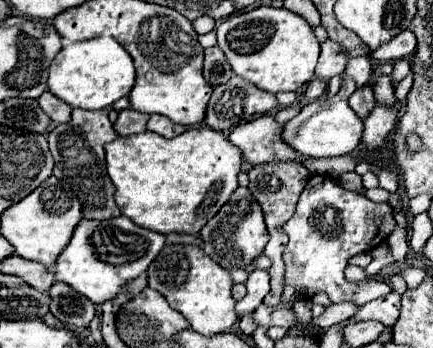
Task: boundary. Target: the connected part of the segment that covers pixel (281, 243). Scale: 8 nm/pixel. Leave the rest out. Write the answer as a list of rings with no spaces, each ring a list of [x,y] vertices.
[[[277,162],[277,164],[255,166],[247,174],[249,174],[249,190],[253,192],[253,196],[257,198],[259,206],[263,210],[267,232],[269,232],[269,242],[267,242],[263,254],[273,262],[273,266],[269,268],[269,272],[271,272],[271,292],[265,296],[263,302],[269,304],[269,306],[275,306],[275,304],[279,304],[279,298],[283,294],[283,260],[281,260],[281,254],[283,254],[285,244],[287,244],[287,236],[281,232],[281,226],[295,214],[297,200],[299,200],[311,172],[301,162]]]

